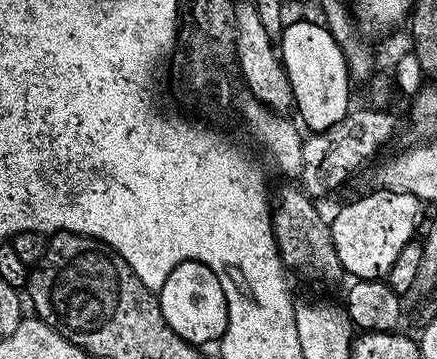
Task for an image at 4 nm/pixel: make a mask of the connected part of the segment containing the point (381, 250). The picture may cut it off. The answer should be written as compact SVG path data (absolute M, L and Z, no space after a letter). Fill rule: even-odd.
M382 187L376 188L376 193L367 193L348 205L343 205L335 213L335 218L330 218L331 234L333 235L333 247L337 247L337 259L341 259L344 270L352 278L364 281L378 281L386 278L387 273L393 267L393 259L401 255L401 247L409 243L415 237L415 224L421 202L408 193L389 191Z

